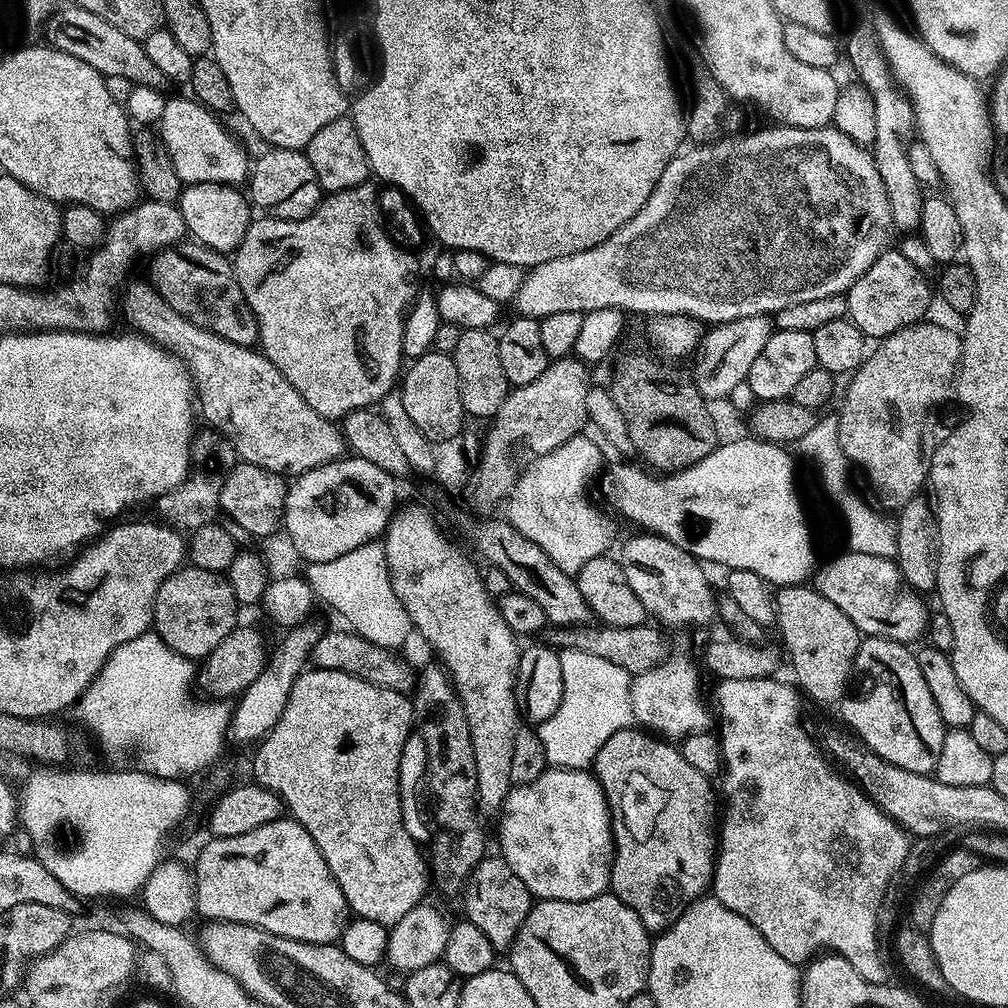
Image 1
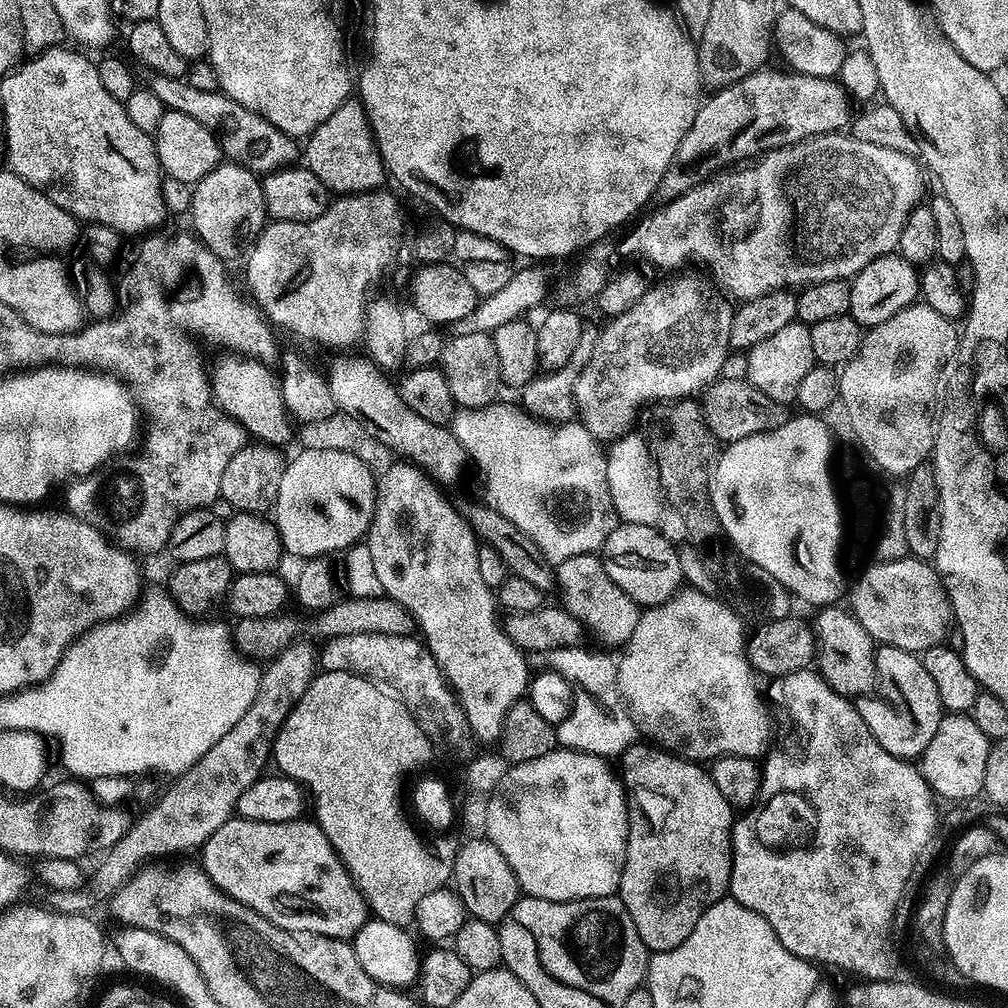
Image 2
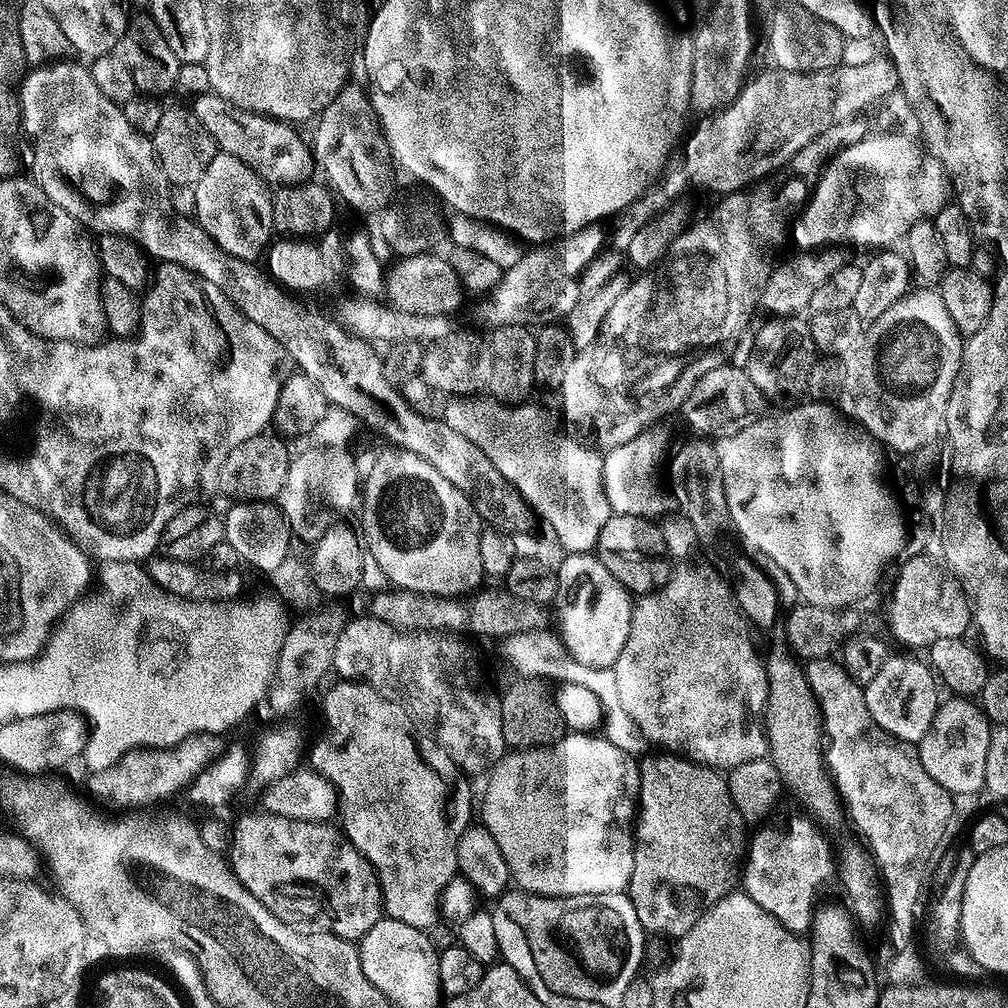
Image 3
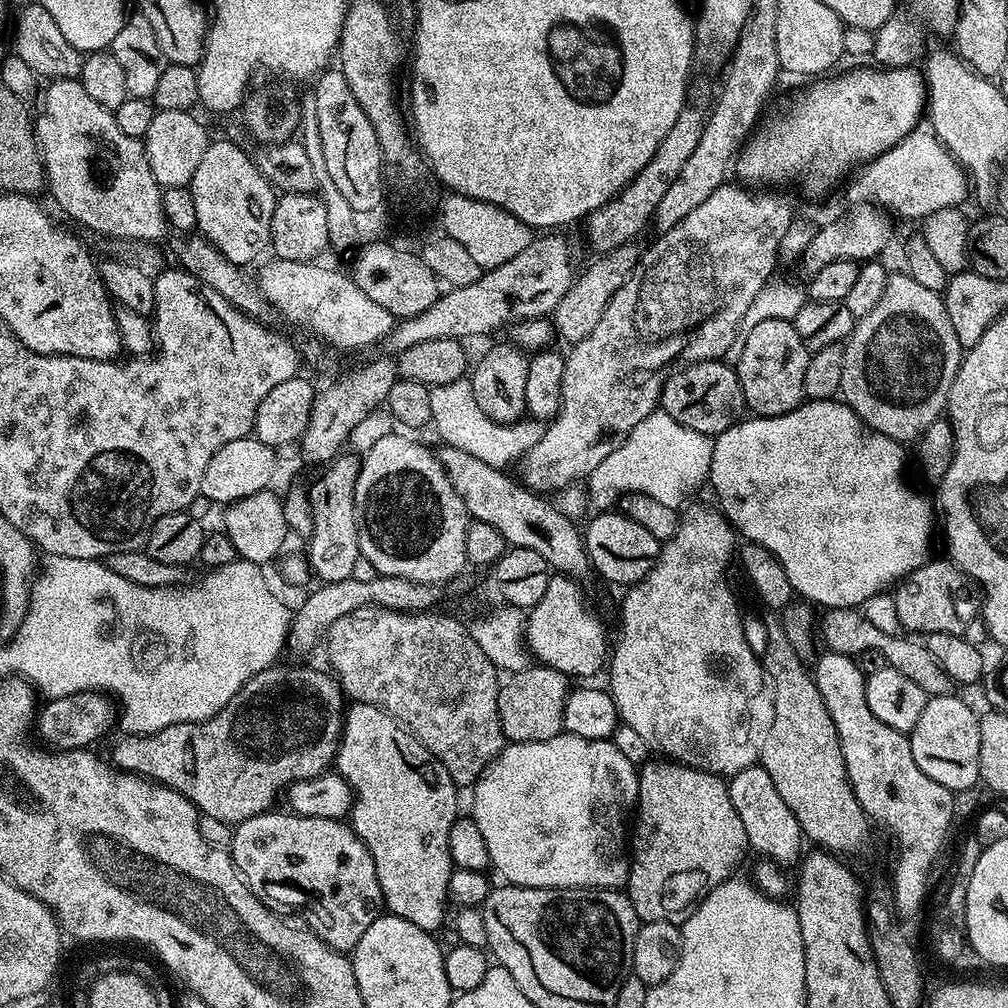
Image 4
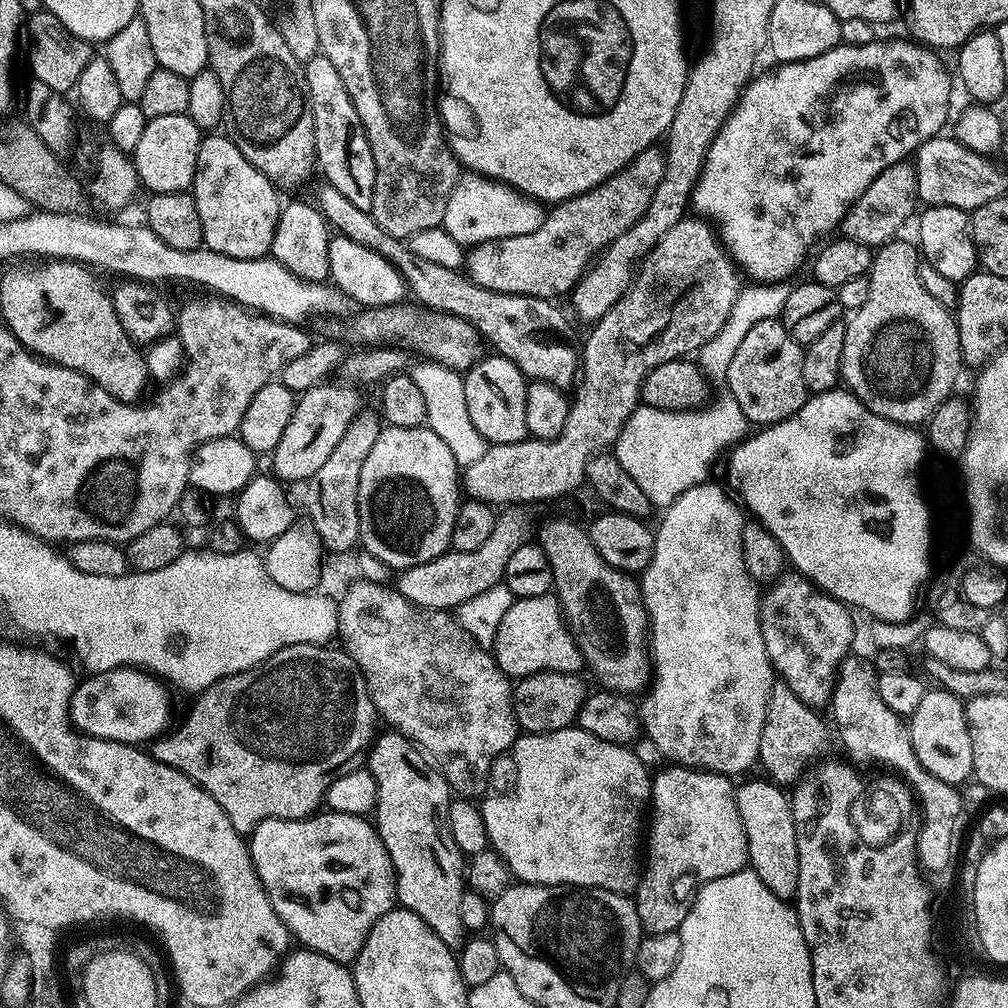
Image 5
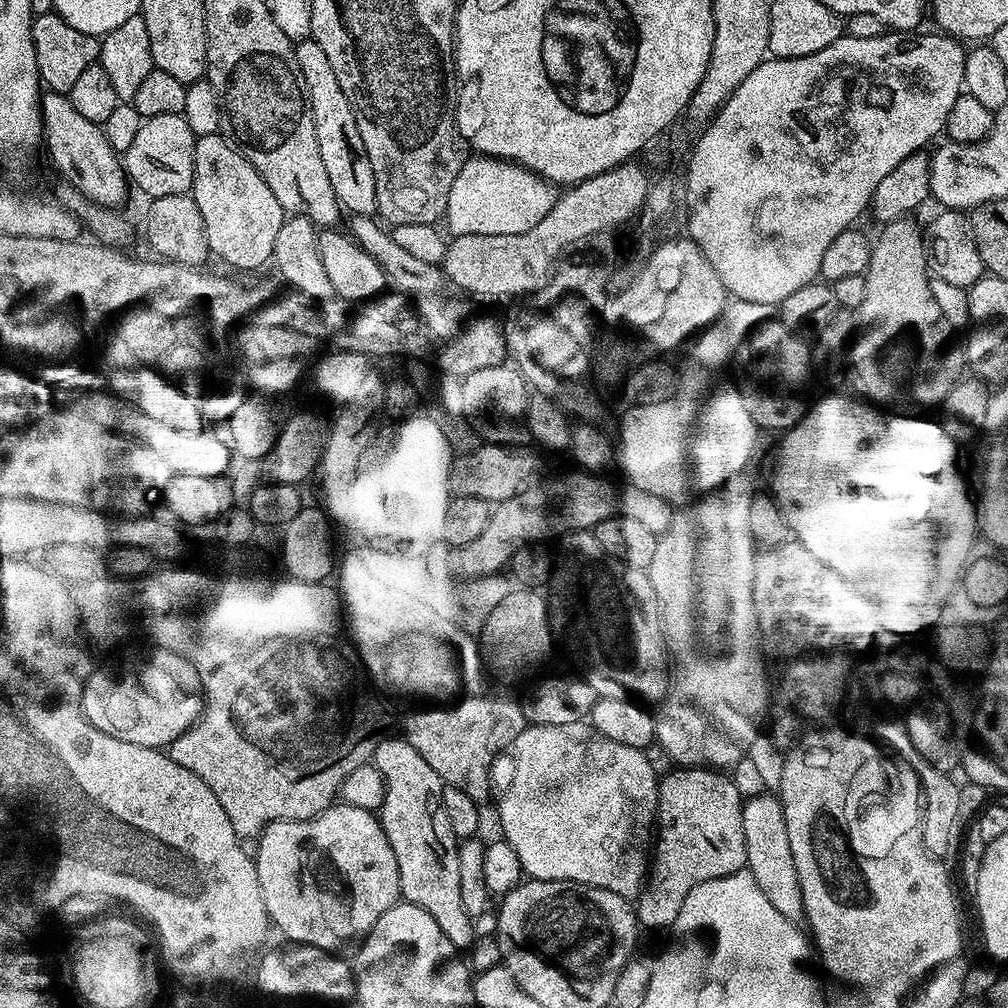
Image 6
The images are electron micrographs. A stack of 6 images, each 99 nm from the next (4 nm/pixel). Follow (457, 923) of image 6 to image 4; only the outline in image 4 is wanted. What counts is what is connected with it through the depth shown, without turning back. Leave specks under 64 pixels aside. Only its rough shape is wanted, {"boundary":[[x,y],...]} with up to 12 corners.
{"boundary":[[353,703],[335,771],[384,908],[446,924],[446,766]]}

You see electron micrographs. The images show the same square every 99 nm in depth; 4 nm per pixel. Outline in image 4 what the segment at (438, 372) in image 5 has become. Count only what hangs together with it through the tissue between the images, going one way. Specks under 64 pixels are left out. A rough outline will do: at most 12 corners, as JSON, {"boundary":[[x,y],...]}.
{"boundary":[[467,379],[430,391],[447,447],[499,469],[538,442],[539,420],[500,424]]}

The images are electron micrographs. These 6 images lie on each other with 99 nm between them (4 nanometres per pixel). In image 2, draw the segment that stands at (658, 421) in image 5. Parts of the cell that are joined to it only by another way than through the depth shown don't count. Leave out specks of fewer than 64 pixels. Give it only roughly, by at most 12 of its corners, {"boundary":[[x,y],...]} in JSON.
{"boundary":[[643,435],[607,449],[617,517],[657,527],[664,487]]}

